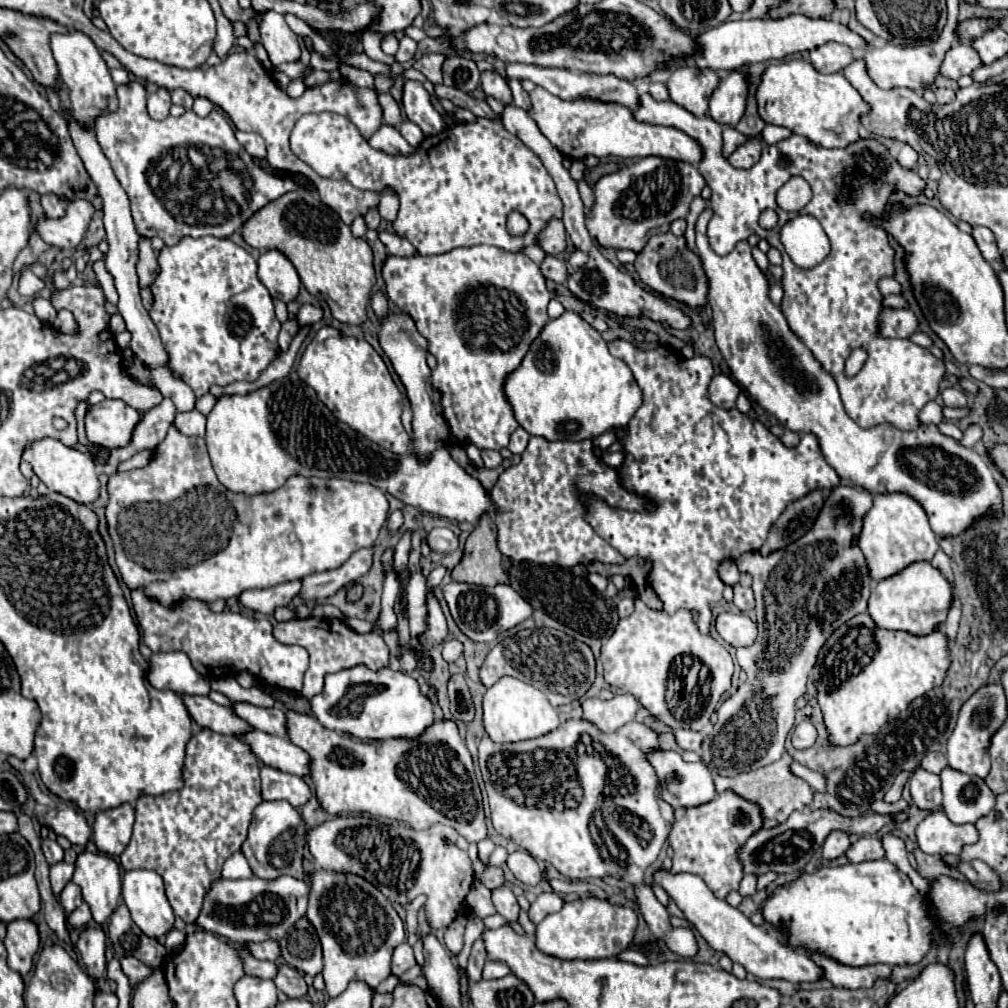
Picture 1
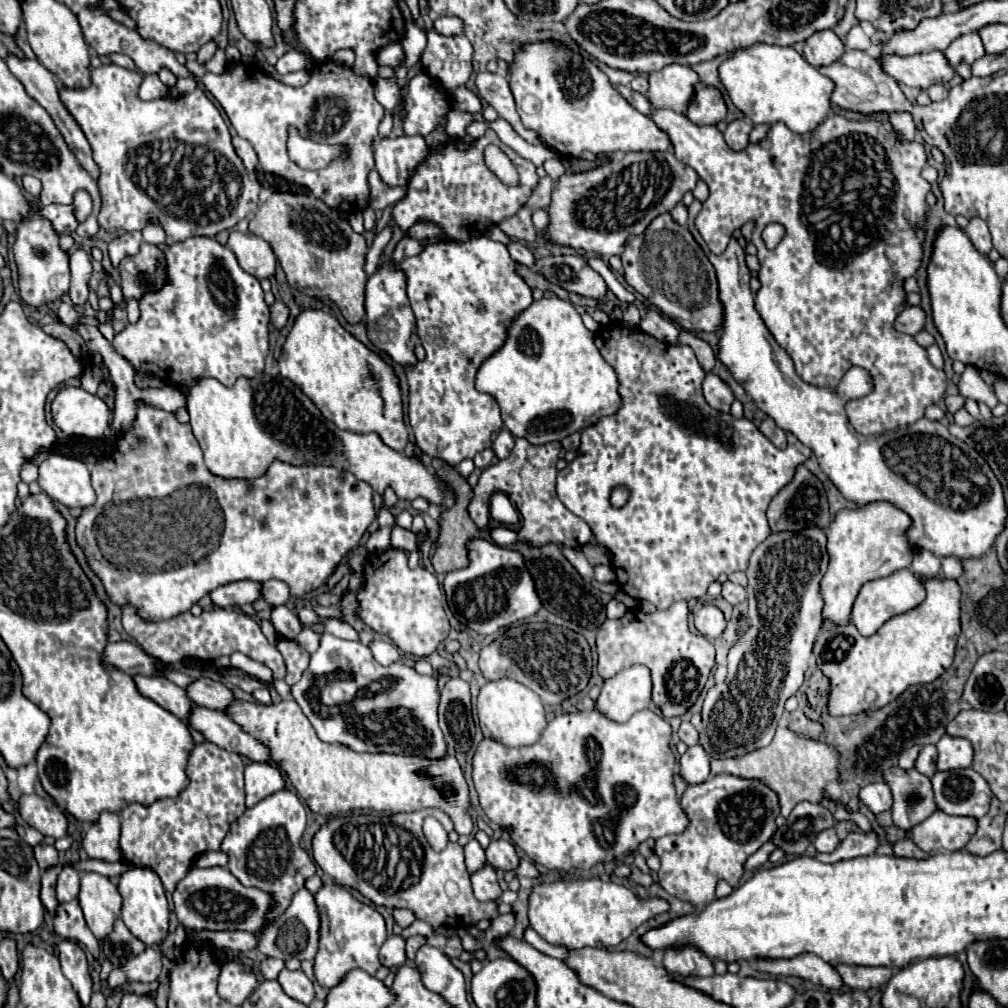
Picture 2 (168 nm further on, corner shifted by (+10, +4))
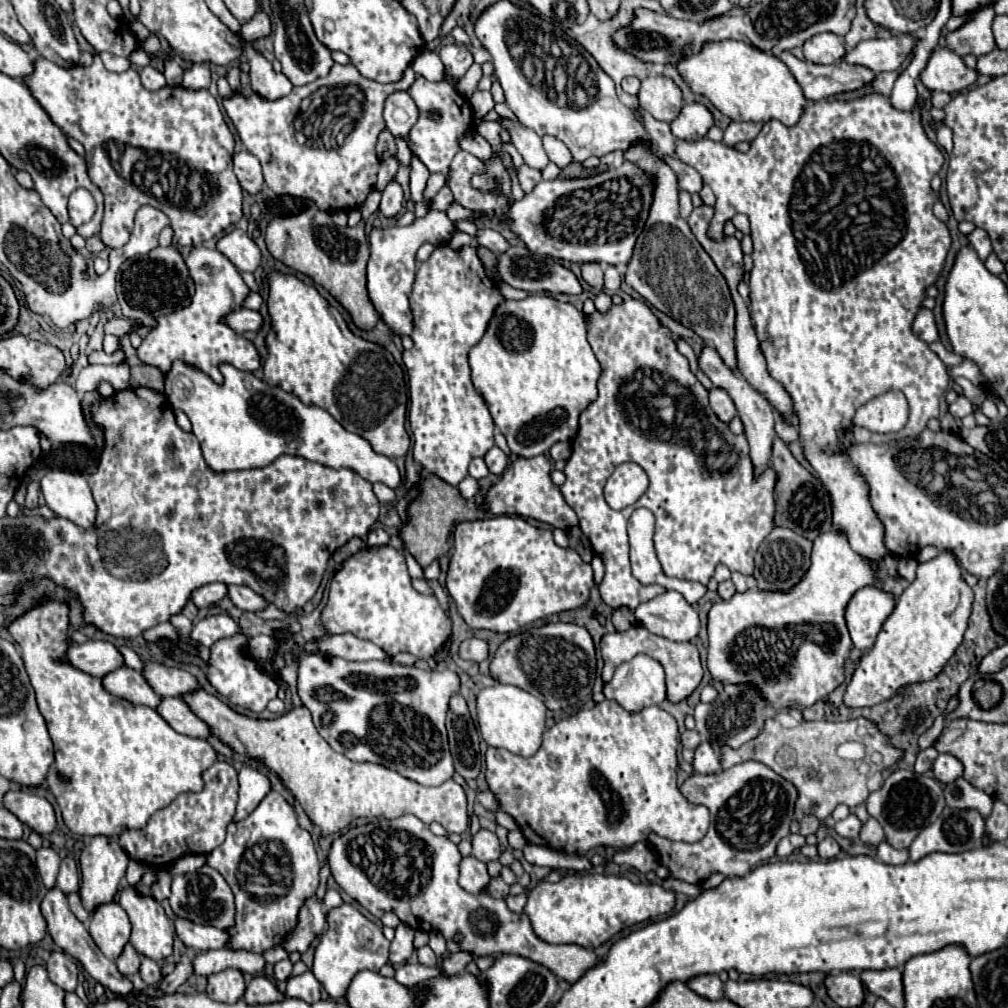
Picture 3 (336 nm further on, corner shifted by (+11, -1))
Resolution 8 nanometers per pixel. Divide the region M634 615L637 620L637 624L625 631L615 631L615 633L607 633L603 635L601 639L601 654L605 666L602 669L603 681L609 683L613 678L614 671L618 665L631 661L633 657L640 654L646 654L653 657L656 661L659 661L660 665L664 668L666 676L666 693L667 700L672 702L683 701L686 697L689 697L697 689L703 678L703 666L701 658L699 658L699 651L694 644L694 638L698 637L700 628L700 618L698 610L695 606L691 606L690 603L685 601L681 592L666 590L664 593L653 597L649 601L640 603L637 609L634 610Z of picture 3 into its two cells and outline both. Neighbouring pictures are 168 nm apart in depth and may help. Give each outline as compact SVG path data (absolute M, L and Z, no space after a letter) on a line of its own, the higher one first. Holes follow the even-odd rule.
M666 590L640 603L634 615L638 625L670 641L693 641L700 630L697 608L687 603L678 591Z
M633 625L633 627L625 631L615 631L615 633L607 633L603 635L600 641L601 654L605 666L602 669L603 681L609 683L613 678L614 671L618 665L631 661L633 657L640 654L646 654L659 661L664 668L666 676L666 693L667 700L672 702L683 701L689 697L697 689L703 678L703 666L701 658L699 658L699 651L693 641L690 642L675 642L655 635L648 629L644 629L642 625Z

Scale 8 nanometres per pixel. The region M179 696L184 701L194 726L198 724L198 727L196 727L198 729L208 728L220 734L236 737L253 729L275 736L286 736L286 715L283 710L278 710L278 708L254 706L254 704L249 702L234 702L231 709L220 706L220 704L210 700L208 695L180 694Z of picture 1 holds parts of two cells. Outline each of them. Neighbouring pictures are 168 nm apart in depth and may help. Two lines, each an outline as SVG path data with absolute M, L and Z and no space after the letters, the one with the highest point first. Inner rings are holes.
M180 694L184 705L190 713L194 726L198 729L208 728L220 734L228 736L241 736L248 730L253 730L247 722L238 718L231 708L220 706L210 700L208 695Z
M234 702L231 711L253 729L275 736L286 736L286 715L283 710L254 706L249 702Z

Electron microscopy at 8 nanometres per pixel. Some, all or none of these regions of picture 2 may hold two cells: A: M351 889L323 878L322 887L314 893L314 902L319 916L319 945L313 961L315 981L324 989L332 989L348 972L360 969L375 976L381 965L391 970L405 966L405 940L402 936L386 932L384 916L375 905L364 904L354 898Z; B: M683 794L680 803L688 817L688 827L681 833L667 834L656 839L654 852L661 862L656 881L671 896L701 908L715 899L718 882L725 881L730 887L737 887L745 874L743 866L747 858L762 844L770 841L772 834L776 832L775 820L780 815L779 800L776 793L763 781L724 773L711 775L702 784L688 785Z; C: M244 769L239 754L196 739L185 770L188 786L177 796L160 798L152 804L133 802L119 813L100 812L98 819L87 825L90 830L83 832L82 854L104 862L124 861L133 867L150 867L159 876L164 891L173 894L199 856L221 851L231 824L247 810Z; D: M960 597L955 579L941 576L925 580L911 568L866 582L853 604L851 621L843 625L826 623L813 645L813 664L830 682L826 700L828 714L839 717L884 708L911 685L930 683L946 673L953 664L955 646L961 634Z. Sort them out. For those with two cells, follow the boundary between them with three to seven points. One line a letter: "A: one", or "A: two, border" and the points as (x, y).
A: two, border (388, 936), (379, 947), (378, 959), (381, 964)
B: one
C: two, border (119, 813), (120, 837), (121, 860)
D: two, border (922, 578), (923, 600), (916, 607), (890, 617), (874, 633), (862, 635), (851, 621)

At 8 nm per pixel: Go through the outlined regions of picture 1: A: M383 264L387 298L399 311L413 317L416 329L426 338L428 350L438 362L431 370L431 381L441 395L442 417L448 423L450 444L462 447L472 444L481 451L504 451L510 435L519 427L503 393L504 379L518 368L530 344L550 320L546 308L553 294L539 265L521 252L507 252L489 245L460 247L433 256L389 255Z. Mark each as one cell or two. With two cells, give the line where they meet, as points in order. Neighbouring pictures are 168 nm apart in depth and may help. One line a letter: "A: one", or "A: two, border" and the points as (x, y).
A: one

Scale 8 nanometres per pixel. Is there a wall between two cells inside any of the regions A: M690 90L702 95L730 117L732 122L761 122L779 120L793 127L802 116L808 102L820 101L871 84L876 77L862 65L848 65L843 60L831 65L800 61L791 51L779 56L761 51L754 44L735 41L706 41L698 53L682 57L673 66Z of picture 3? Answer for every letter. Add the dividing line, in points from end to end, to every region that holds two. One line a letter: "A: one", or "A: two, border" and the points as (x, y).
A: two, border (778, 56), (790, 71), (798, 83), (802, 94), (808, 101)

